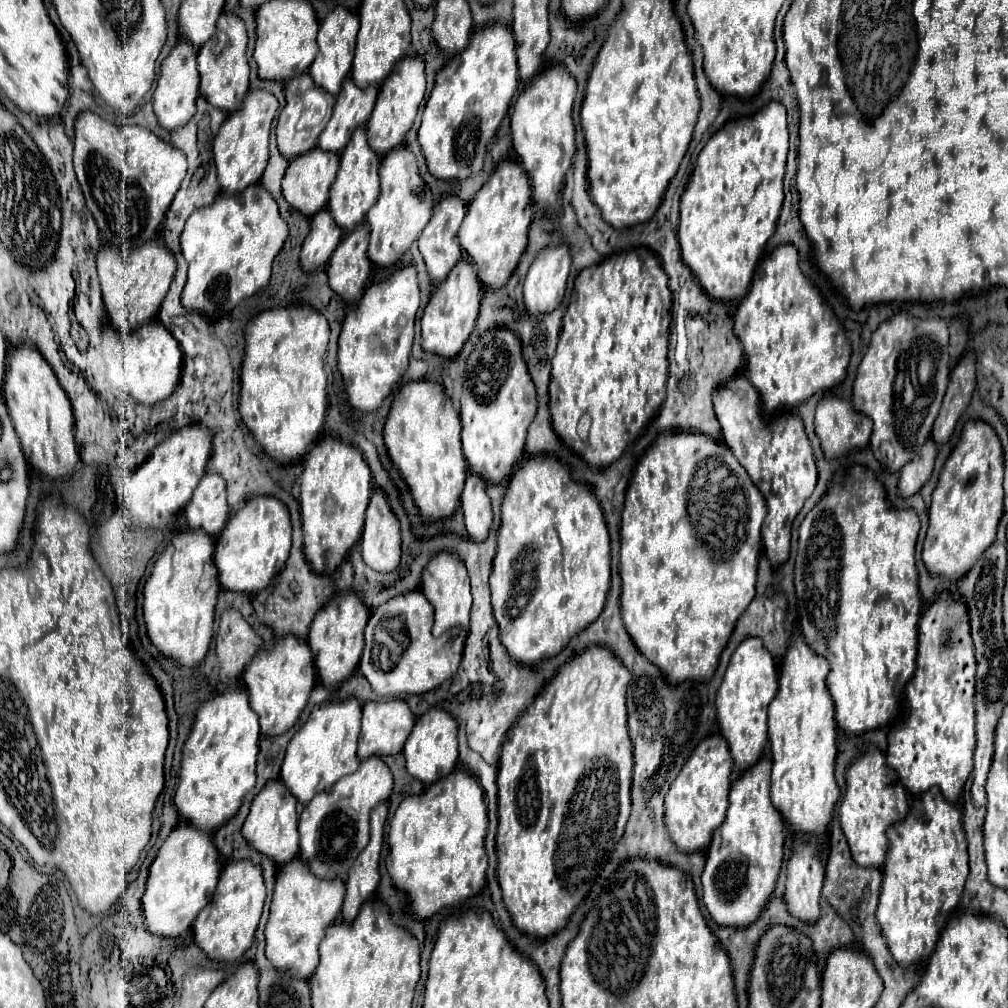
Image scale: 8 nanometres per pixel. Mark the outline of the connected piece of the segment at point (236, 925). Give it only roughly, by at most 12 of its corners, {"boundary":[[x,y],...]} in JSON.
{"boundary":[[228,862],[194,922],[210,960],[254,942],[266,888],[260,866]]}

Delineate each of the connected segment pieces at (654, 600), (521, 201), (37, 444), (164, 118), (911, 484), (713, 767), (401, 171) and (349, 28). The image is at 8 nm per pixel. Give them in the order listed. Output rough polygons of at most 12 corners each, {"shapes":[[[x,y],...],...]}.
{"shapes":[[[660,434],[622,512],[622,620],[708,682],[754,598],[766,506]],[[502,160],[470,202],[460,246],[486,288],[528,244],[532,190]],[[36,348],[8,356],[2,392],[30,466],[68,478],[72,406]],[[180,40],[160,66],[158,124],[182,128],[196,114],[196,54]],[[932,440],[904,466],[898,492],[910,498],[928,482],[936,446]],[[704,738],[664,802],[680,852],[708,848],[726,818],[732,756]],[[410,148],[380,164],[368,260],[388,268],[426,228],[434,198]],[[338,6],[320,24],[310,66],[332,96],[352,72],[360,22]]]}

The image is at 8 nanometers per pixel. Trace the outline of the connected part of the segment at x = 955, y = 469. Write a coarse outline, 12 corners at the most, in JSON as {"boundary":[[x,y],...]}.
{"boundary":[[970,420],[932,494],[922,558],[962,580],[994,542],[1004,458]]}

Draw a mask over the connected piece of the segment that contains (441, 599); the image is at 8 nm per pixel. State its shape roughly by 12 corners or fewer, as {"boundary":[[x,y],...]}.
{"boundary":[[434,556],[422,594],[436,610],[432,634],[468,632],[472,594],[464,562]]}

